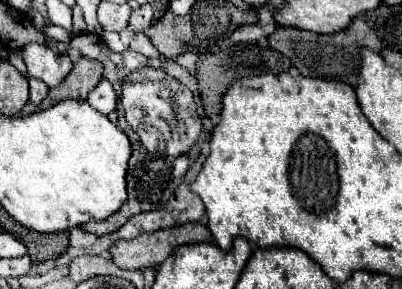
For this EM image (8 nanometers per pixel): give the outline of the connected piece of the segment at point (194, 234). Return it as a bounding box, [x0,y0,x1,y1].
[109,223,211,269]

